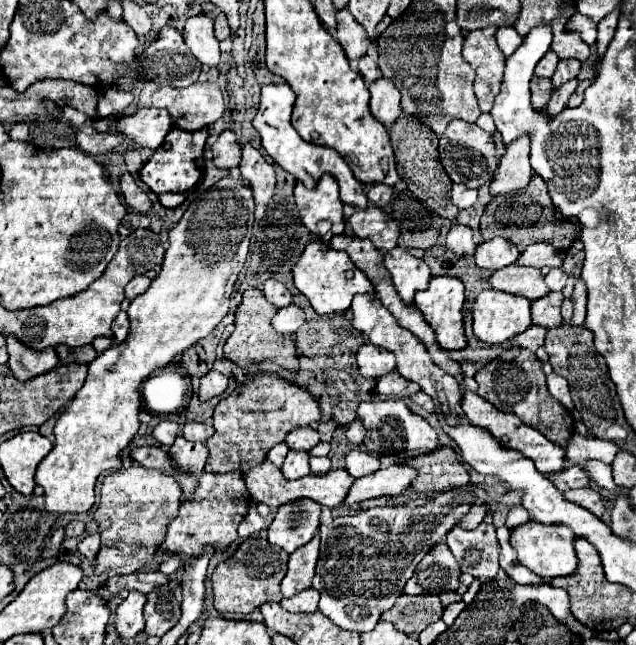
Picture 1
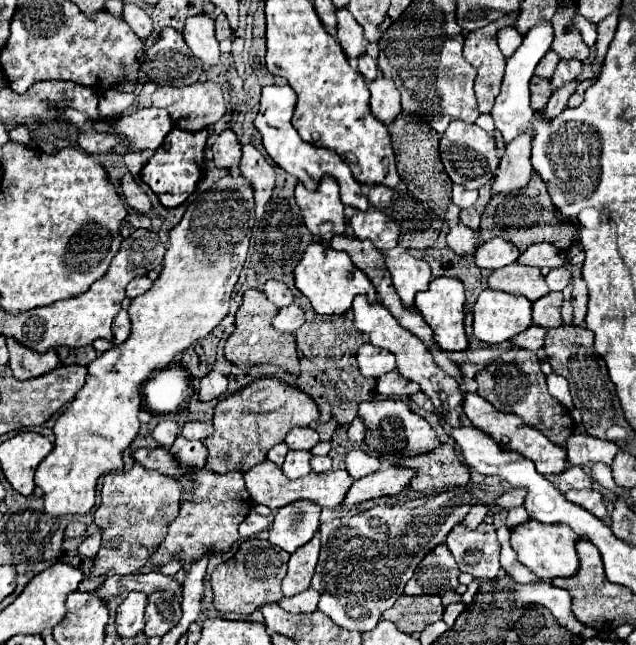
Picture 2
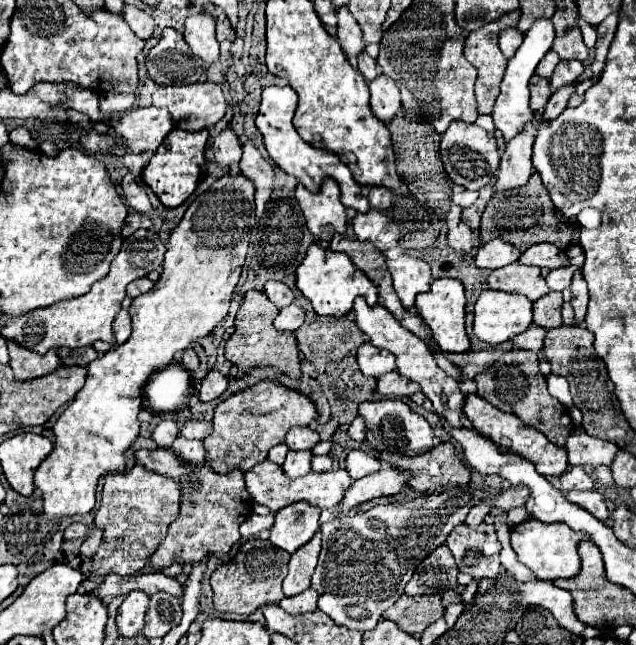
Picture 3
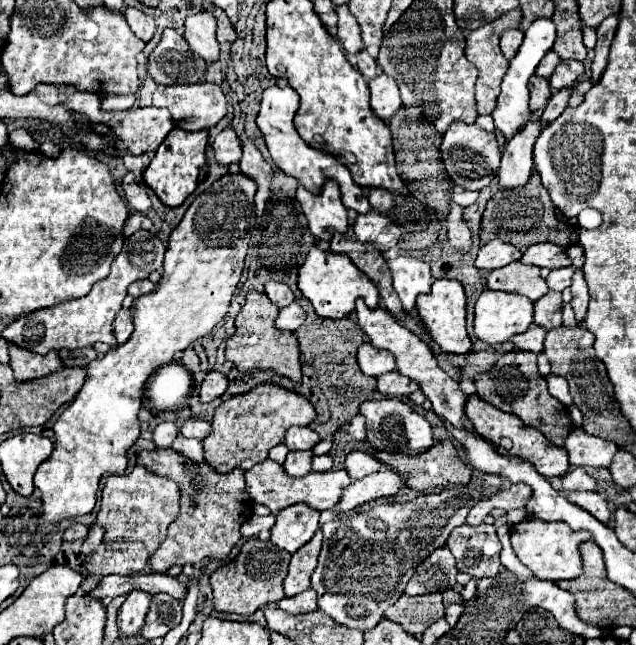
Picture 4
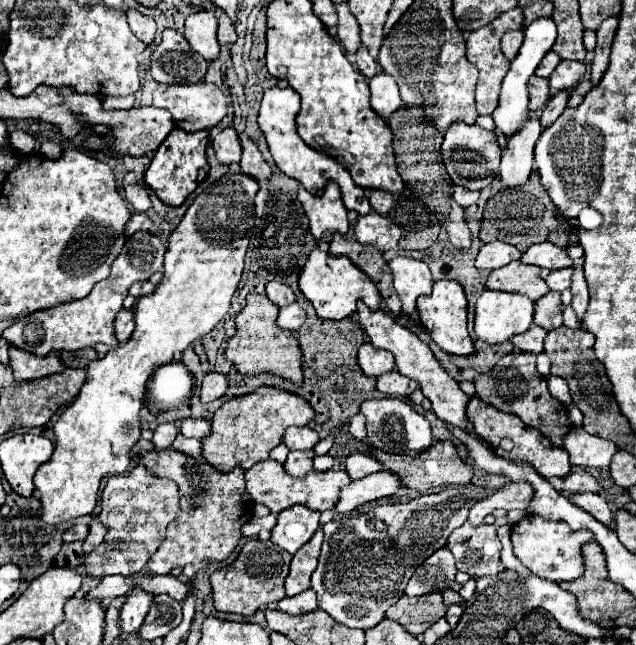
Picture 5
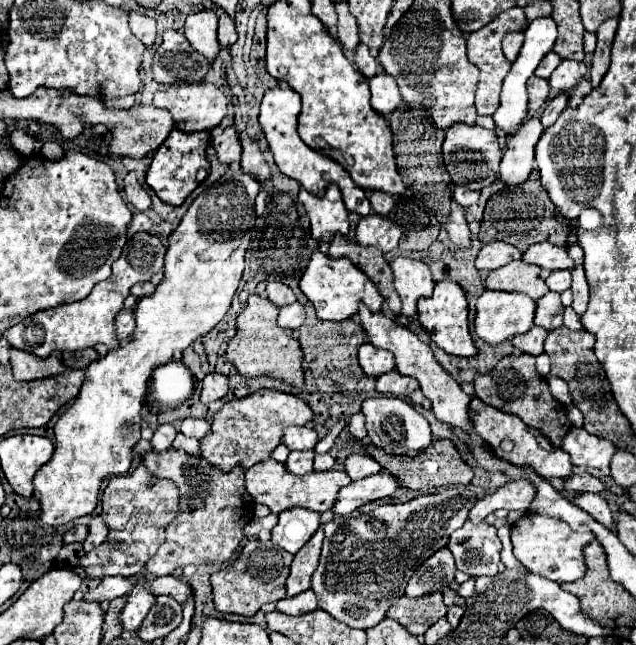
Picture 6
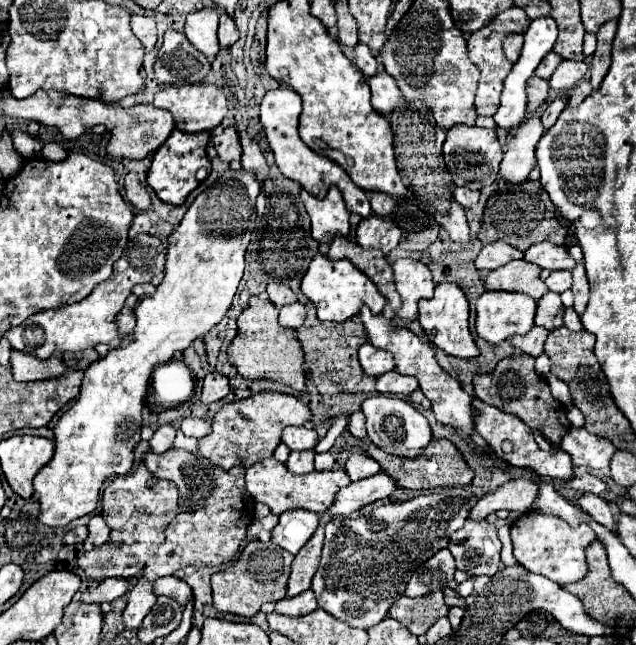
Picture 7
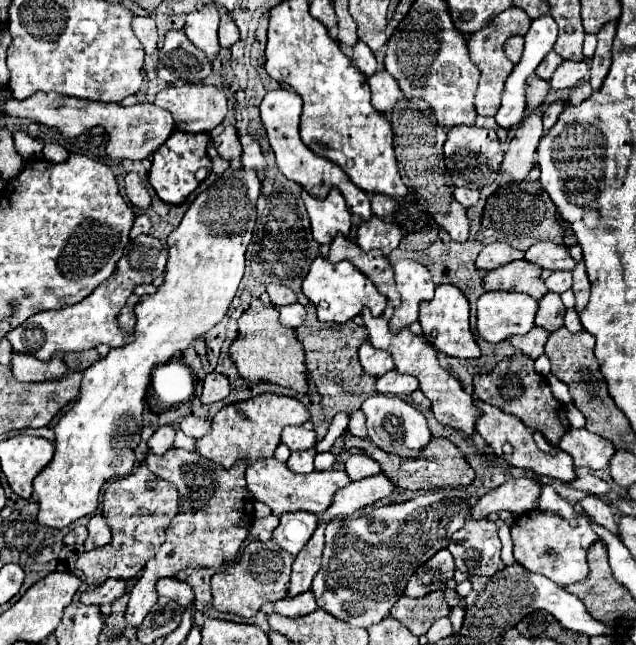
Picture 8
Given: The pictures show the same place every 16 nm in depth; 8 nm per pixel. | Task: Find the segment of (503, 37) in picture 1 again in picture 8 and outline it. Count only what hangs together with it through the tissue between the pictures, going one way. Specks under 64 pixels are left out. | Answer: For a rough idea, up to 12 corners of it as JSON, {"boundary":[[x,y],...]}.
{"boundary":[[524,38],[506,42],[506,54],[514,64],[520,62]]}

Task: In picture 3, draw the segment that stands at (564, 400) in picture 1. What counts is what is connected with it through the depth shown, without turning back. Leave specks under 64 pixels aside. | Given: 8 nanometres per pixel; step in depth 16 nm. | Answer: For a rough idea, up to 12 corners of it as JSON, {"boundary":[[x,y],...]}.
{"boundary":[[556,374],[546,376],[548,390],[566,408],[572,406],[568,382]]}

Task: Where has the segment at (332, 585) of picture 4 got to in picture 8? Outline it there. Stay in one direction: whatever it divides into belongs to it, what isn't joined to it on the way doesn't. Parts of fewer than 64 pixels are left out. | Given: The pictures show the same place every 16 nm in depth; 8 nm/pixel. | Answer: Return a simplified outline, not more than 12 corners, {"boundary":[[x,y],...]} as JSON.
{"boundary":[[426,492],[326,524],[312,592],[368,628],[478,500]]}

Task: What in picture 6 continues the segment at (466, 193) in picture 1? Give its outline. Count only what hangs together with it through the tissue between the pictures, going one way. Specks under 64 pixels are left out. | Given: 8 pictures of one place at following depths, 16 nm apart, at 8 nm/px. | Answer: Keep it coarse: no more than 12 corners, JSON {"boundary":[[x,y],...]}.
{"boundary":[[460,188],[454,200],[464,208],[476,204],[480,192]]}

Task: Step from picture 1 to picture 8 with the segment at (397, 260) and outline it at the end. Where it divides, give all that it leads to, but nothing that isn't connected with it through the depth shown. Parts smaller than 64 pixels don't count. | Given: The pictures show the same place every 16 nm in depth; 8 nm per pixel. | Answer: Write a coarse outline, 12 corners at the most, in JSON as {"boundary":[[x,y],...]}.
{"boundary":[[398,260],[394,274],[402,304],[390,328],[400,332],[418,320],[420,302],[436,284],[428,268]]}

